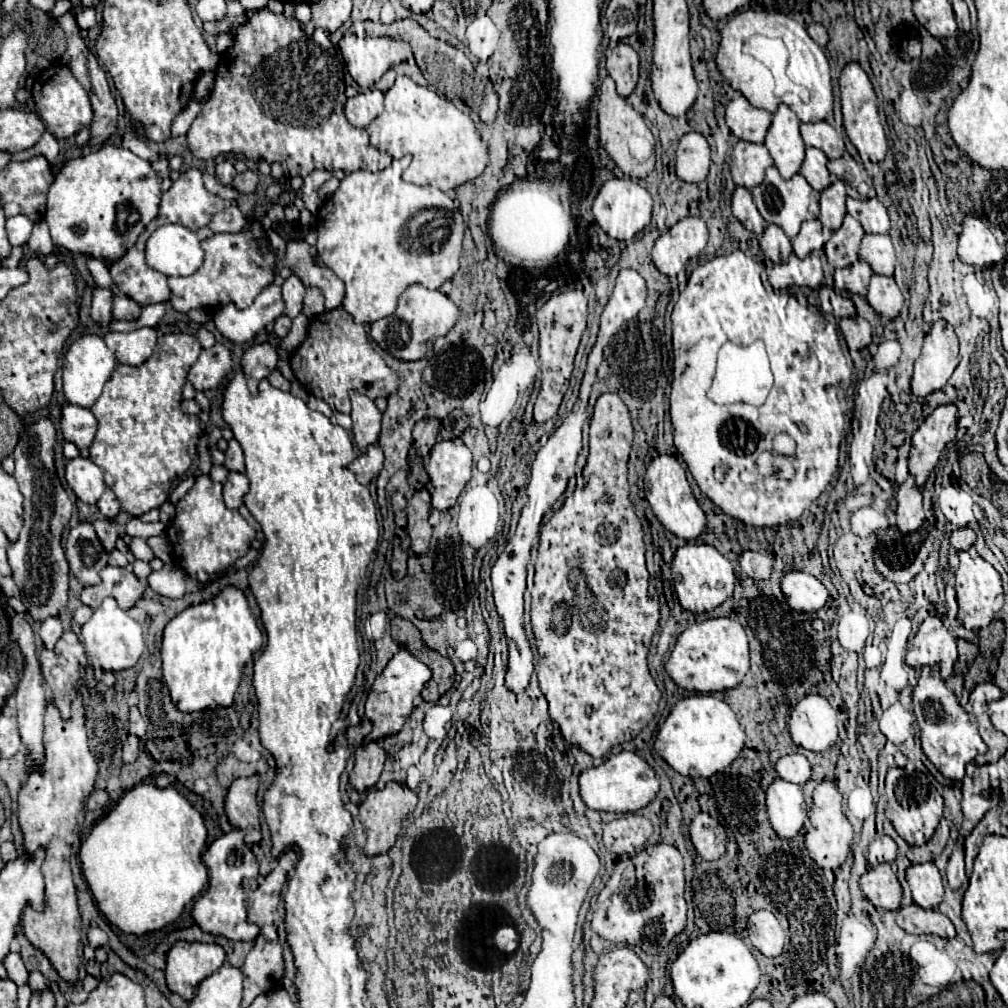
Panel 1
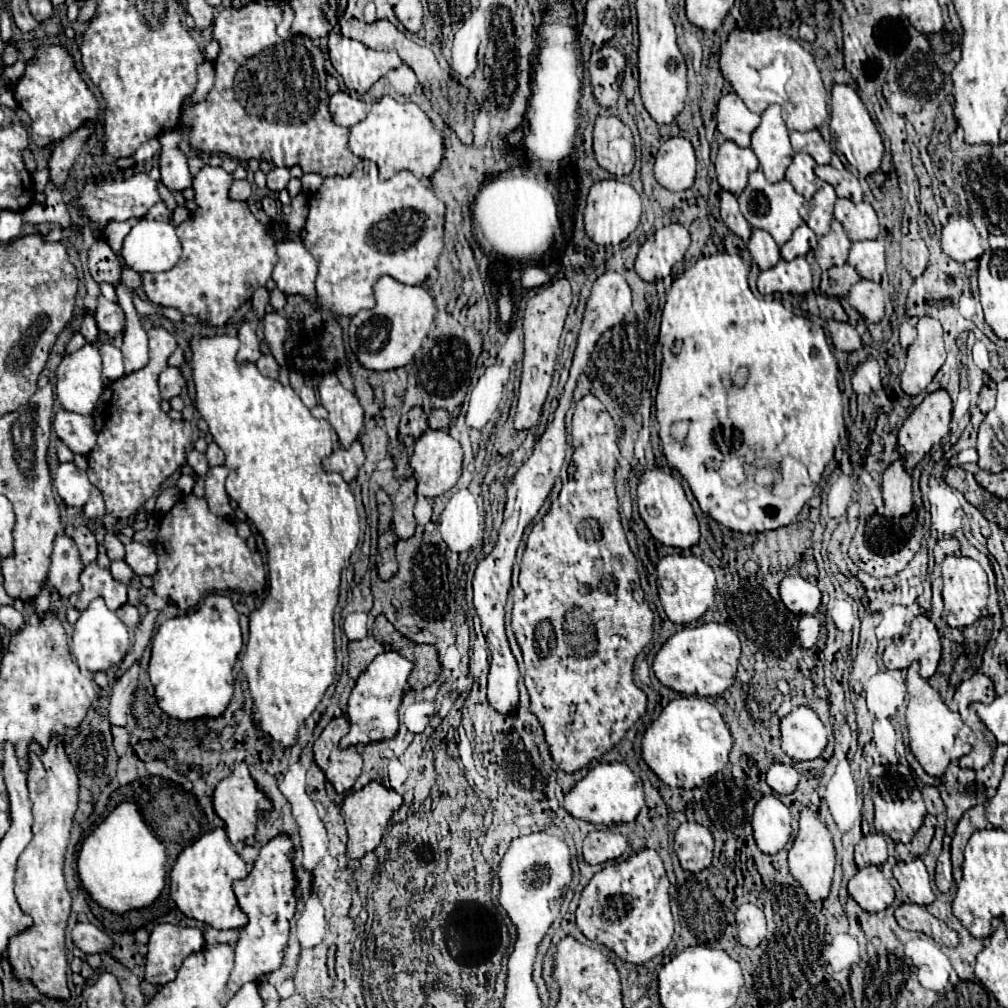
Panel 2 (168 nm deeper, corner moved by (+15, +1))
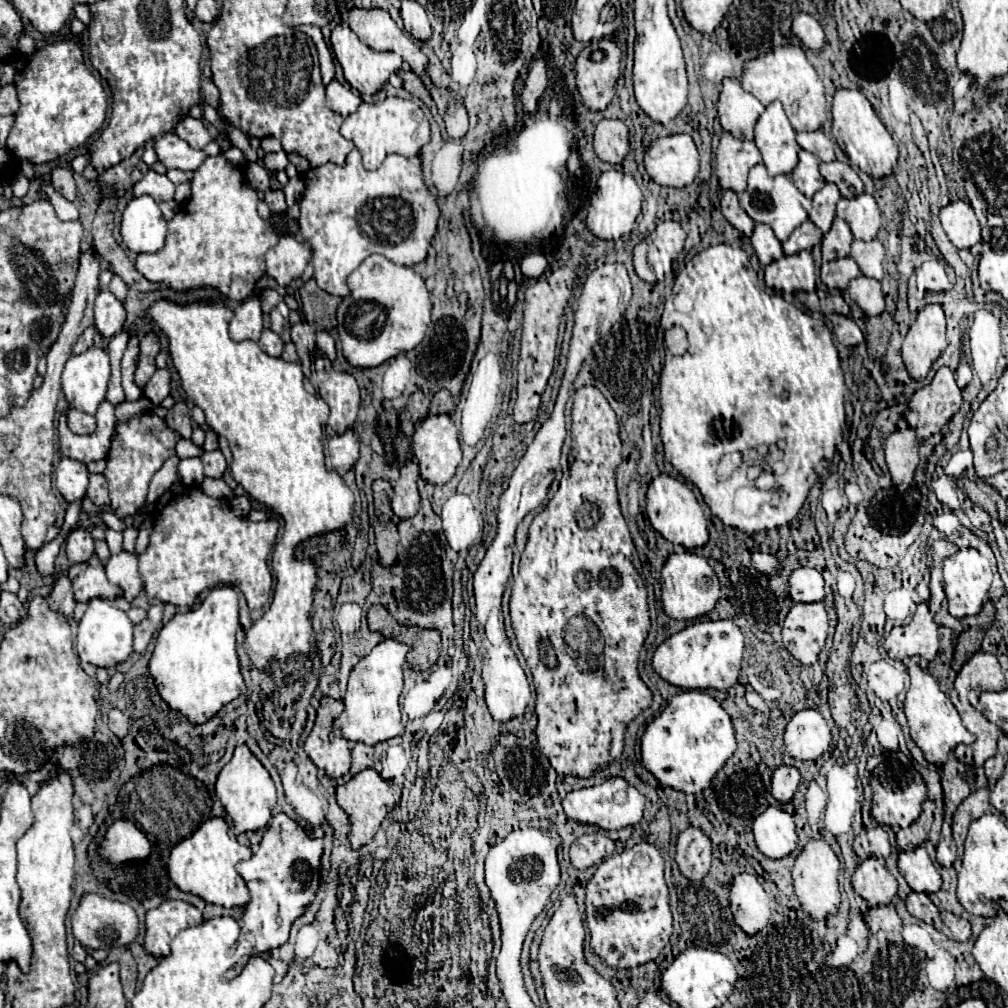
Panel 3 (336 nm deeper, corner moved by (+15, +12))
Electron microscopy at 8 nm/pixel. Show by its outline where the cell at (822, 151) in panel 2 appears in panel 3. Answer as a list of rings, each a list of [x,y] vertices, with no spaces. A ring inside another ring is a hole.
[[[822,130],[796,132],[796,142],[804,150],[810,150],[812,154],[816,154],[822,162],[832,162],[834,160],[834,142]]]

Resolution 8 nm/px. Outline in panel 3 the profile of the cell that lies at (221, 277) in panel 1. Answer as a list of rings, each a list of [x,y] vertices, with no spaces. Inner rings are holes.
[[[222,154],[206,156],[202,166],[192,176],[192,196],[184,204],[186,214],[174,214],[168,222],[168,240],[162,252],[156,254],[138,254],[136,270],[150,282],[164,284],[174,292],[190,292],[198,288],[212,288],[228,300],[242,302],[252,296],[254,284],[260,276],[266,274],[264,256],[270,248],[278,244],[278,234],[274,232],[268,220],[262,220],[256,212],[258,196],[252,190],[240,168],[232,166]]]

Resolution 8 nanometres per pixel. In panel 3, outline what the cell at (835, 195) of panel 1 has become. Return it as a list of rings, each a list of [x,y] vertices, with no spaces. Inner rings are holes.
[[[826,182],[824,188],[820,188],[814,196],[812,196],[812,210],[810,210],[810,220],[822,230],[828,232],[830,224],[834,220],[834,212],[836,212],[836,202],[840,198],[840,192],[836,188],[836,184]]]

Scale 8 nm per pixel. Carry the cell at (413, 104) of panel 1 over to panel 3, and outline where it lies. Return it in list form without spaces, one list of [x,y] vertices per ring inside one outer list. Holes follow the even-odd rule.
[[[388,96],[380,104],[360,104],[360,108],[344,120],[340,134],[352,140],[360,150],[364,168],[376,170],[388,154],[402,154],[408,158],[418,156],[422,146],[430,142],[430,122],[424,116],[422,108],[412,100]]]

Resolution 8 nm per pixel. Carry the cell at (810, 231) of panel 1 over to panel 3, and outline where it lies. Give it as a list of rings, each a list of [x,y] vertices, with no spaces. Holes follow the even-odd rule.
[[[810,220],[800,224],[786,242],[782,242],[784,254],[796,254],[800,250],[812,250],[816,242],[821,242],[823,233],[820,228],[816,228]]]

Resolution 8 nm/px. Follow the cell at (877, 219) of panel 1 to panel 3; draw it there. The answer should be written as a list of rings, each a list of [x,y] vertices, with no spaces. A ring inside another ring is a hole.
[[[860,194],[860,196],[854,196],[852,200],[842,196],[836,206],[836,216],[842,218],[850,226],[854,238],[858,238],[858,240],[876,238],[876,234],[882,226],[880,208],[878,208],[874,196],[870,196],[870,194]]]

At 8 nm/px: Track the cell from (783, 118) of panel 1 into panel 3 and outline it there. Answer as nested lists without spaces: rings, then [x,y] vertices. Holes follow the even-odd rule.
[[[780,102],[766,106],[764,114],[756,122],[754,142],[762,154],[764,166],[770,176],[790,174],[798,164],[798,144],[794,140],[796,130],[792,128],[788,116]]]

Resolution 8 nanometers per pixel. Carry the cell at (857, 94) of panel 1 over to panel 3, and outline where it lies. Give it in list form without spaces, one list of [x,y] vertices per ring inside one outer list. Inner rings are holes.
[[[838,88],[832,102],[832,134],[838,142],[838,146],[844,150],[844,154],[850,158],[852,164],[856,164],[862,172],[870,174],[872,178],[882,178],[892,172],[898,160],[898,148],[890,136],[890,132],[884,128],[880,118],[876,116],[872,104],[860,90],[848,90]]]

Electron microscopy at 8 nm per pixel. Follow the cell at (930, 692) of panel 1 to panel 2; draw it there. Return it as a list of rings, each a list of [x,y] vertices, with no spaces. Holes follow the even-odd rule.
[[[912,663],[908,667],[908,675],[906,675],[906,687],[910,693],[908,711],[906,711],[906,725],[908,725],[908,733],[910,733],[910,737],[908,737],[910,751],[928,775],[942,777],[950,761],[960,759],[962,755],[970,753],[970,749],[972,749],[970,739],[968,739],[970,727],[960,719],[958,713],[950,711],[942,703],[940,693],[936,689],[932,689],[928,685],[928,681],[920,677],[918,671],[920,671],[920,663]]]

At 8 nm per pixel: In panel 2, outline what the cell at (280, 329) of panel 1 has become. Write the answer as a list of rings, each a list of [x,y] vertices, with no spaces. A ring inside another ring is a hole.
[[[268,313],[264,317],[264,337],[270,345],[270,353],[276,357],[276,361],[286,367],[286,353],[284,353],[284,341],[288,337],[288,319],[282,313]]]

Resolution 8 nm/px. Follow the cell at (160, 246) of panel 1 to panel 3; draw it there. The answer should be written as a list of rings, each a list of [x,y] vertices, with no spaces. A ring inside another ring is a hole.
[[[150,196],[130,198],[122,214],[122,240],[128,250],[160,252],[168,236],[168,222]]]

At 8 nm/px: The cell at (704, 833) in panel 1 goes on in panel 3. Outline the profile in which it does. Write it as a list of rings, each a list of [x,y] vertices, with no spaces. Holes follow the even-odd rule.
[[[688,826],[676,840],[676,862],[680,872],[690,880],[700,880],[710,870],[712,844],[710,838],[696,826]]]

